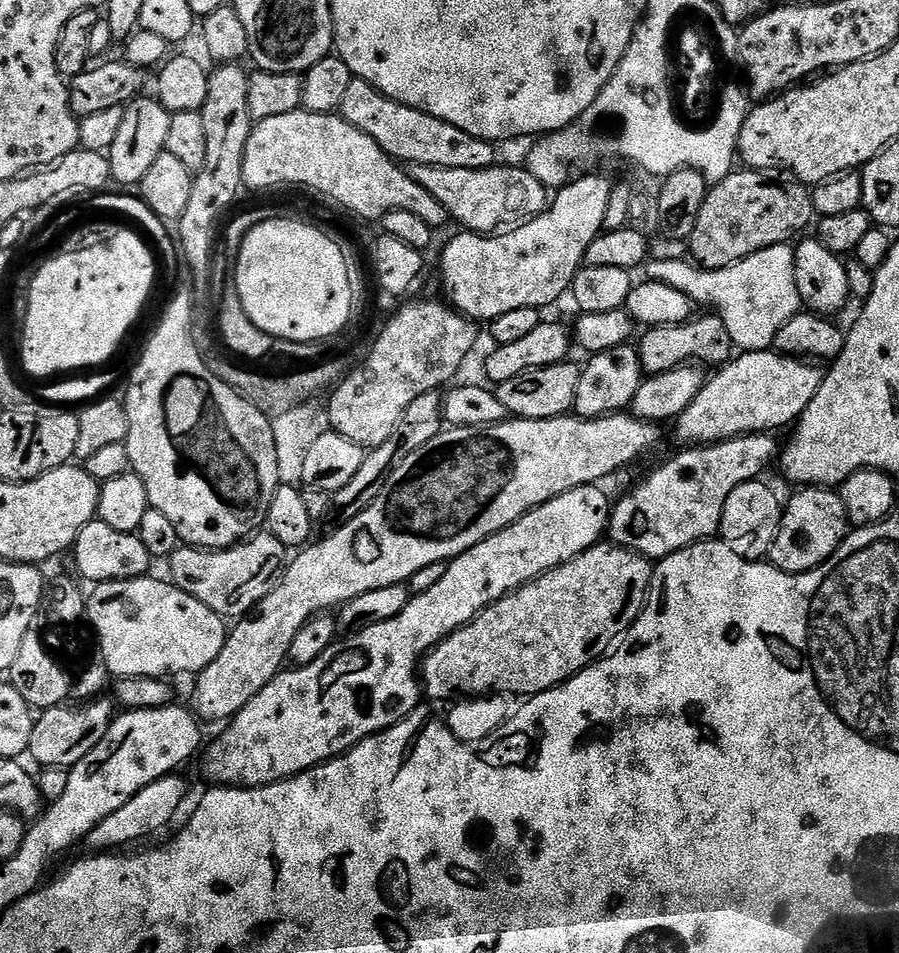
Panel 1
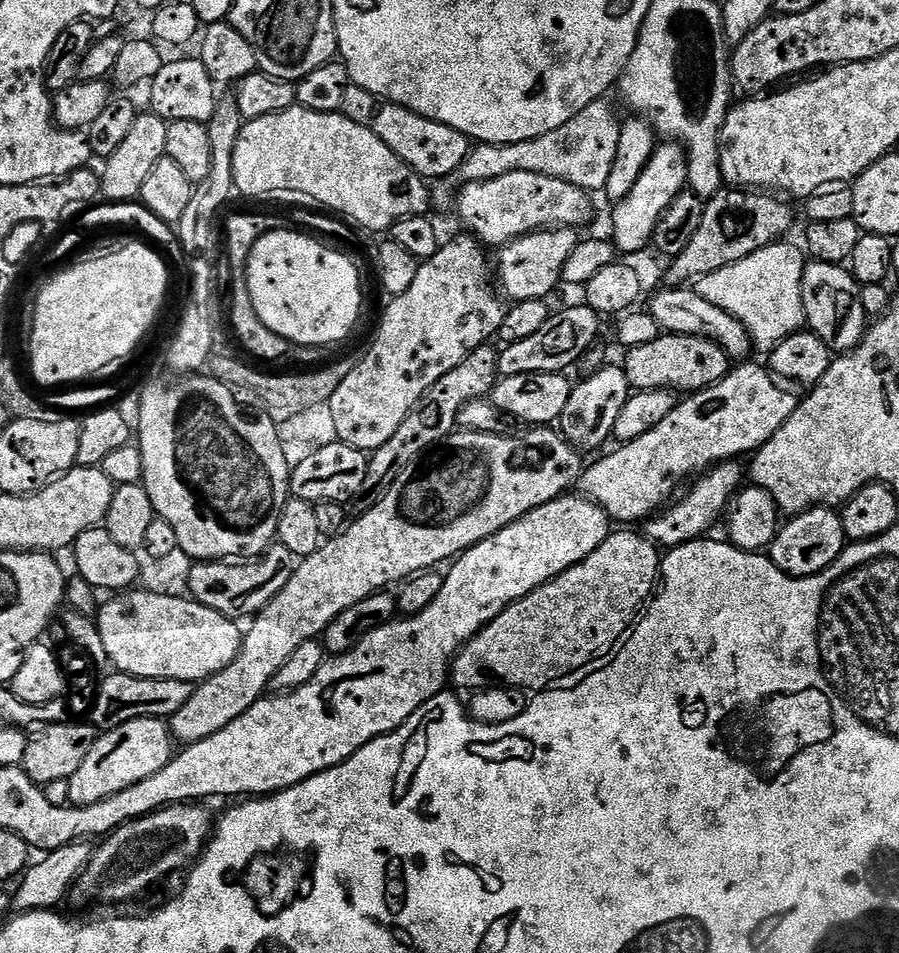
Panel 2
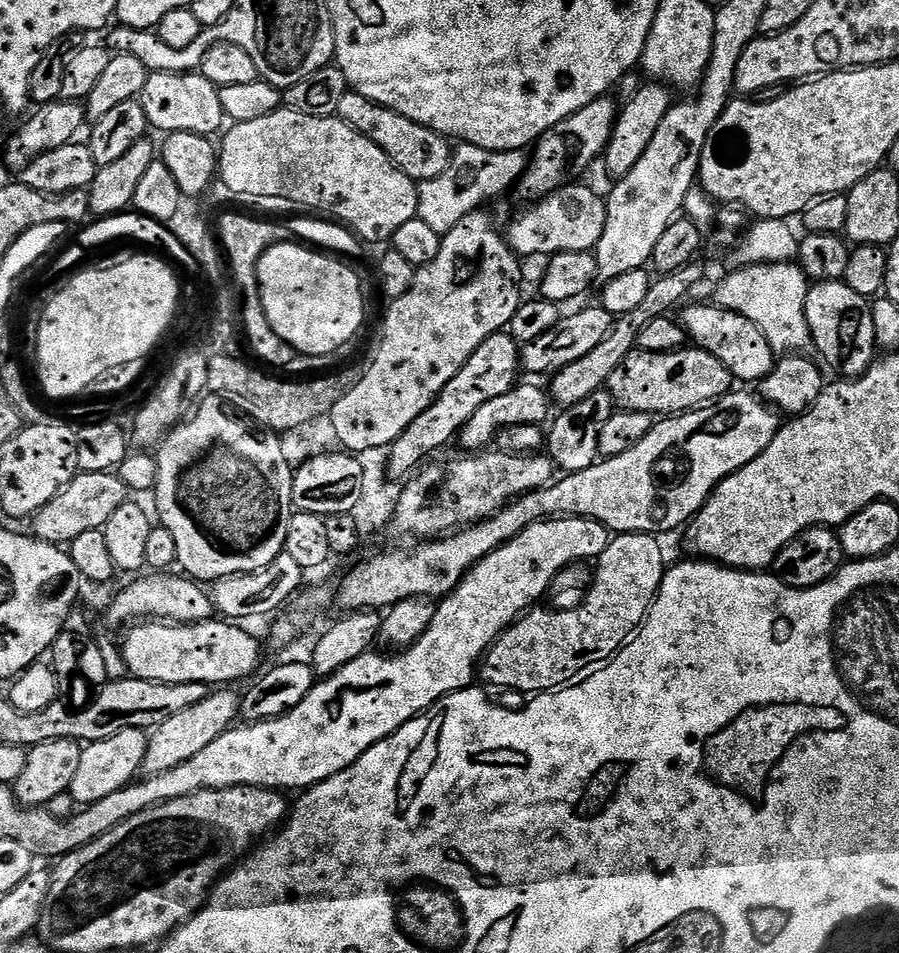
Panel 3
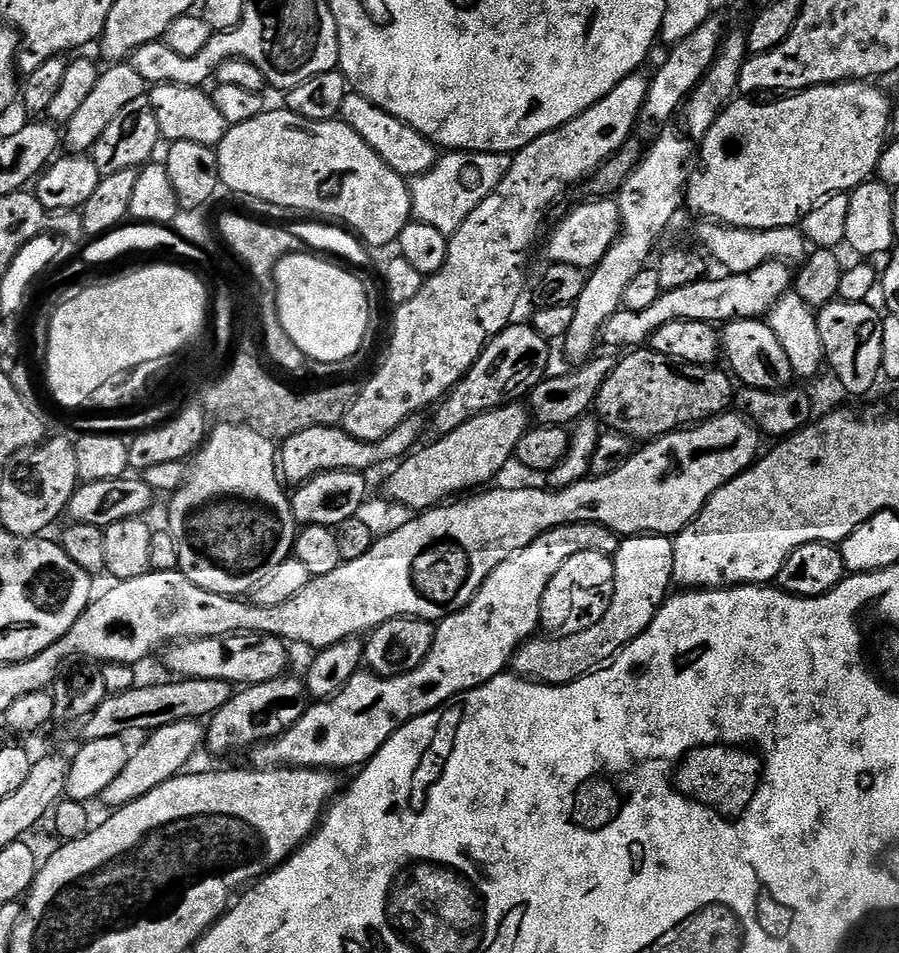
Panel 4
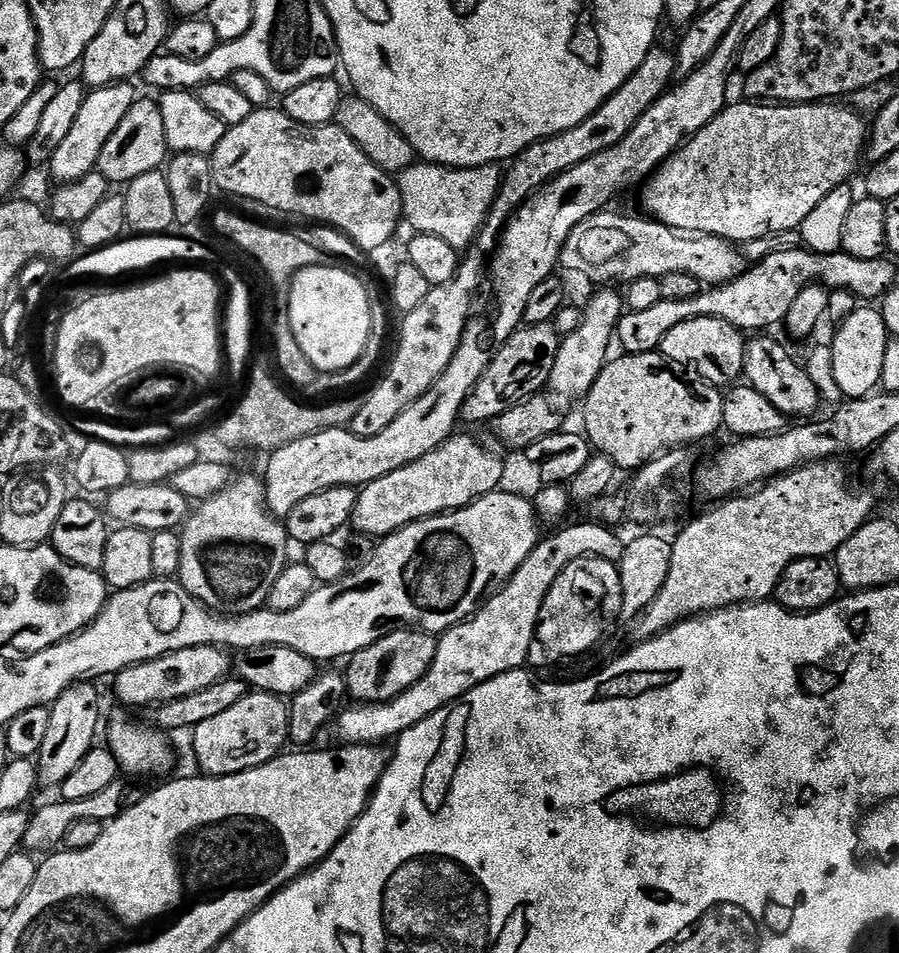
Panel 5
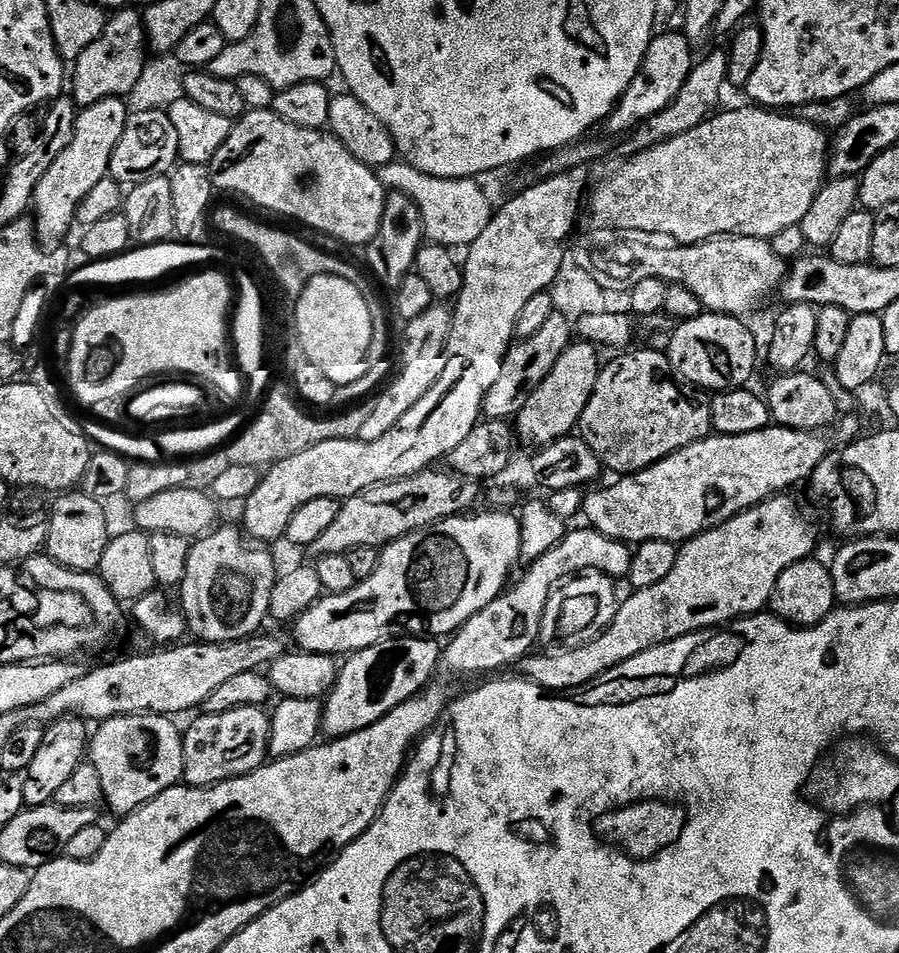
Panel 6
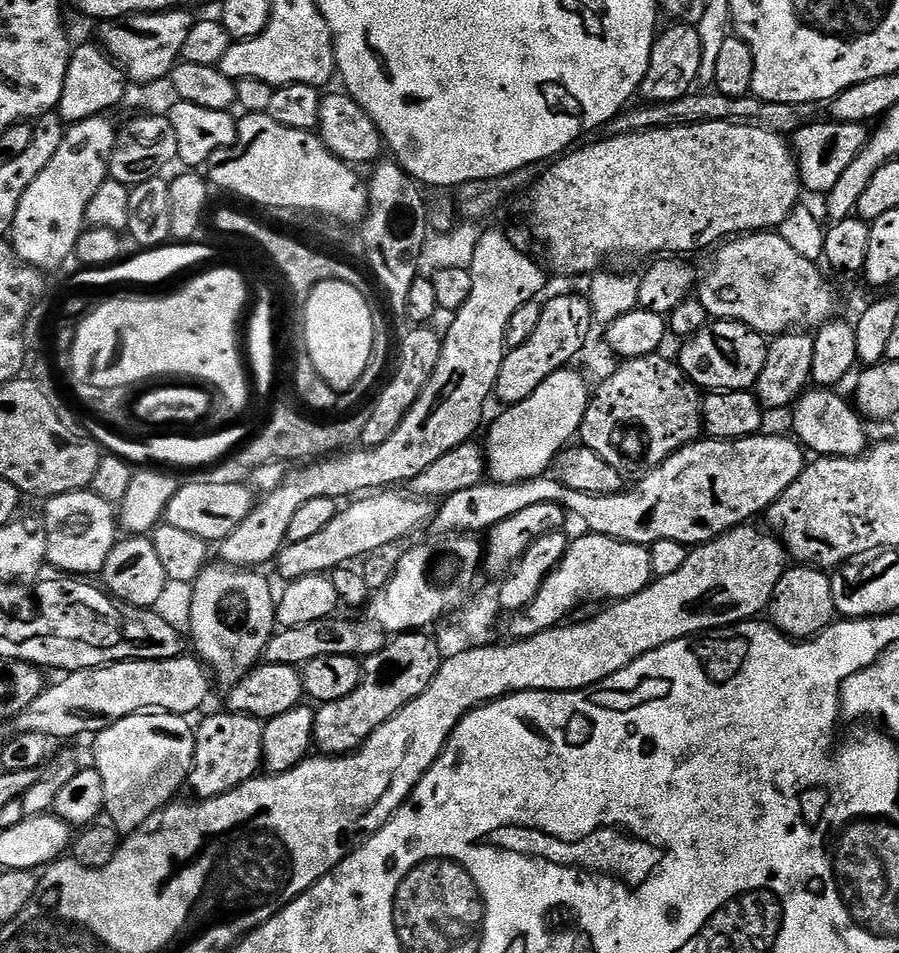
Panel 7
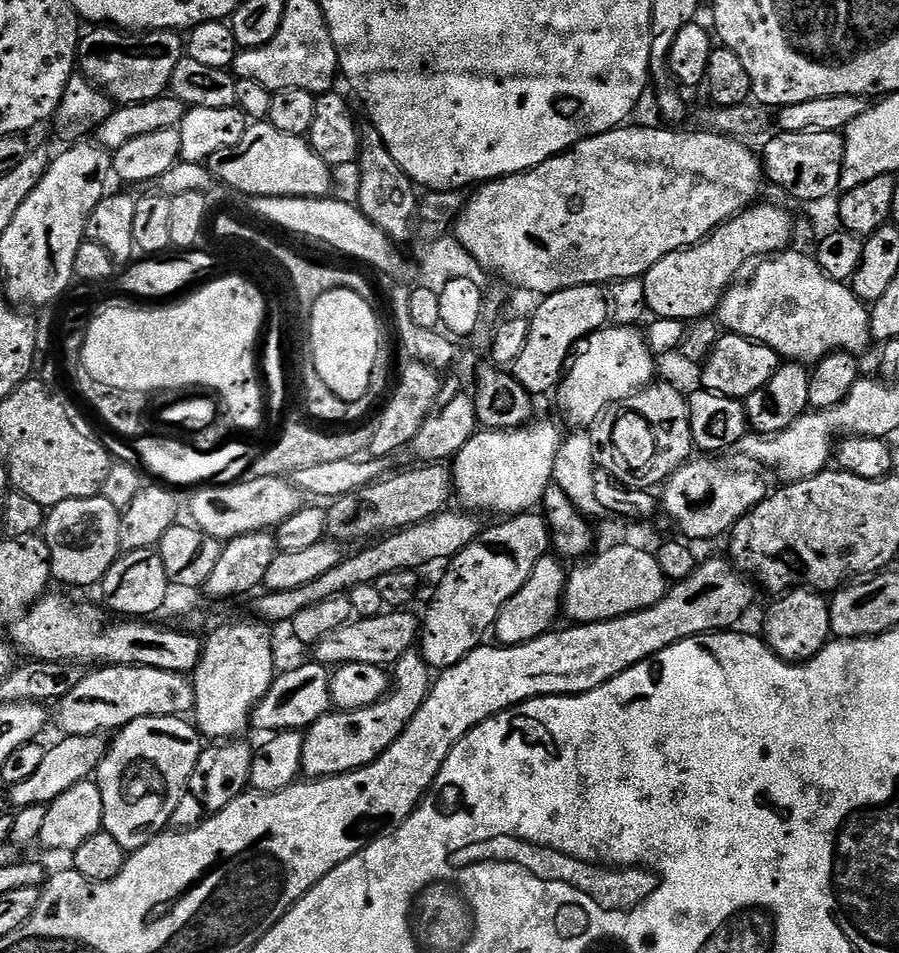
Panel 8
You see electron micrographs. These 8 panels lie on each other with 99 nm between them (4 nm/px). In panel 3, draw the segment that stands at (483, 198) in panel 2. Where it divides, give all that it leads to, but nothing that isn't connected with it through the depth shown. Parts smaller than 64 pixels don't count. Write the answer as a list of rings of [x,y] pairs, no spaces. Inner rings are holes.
[[[577,182],[575,184],[569,184],[566,188],[560,188],[552,196],[547,196],[545,200],[537,200],[531,206],[525,207],[528,208],[525,212],[520,212],[512,220],[512,225],[509,226],[508,232],[506,228],[506,239],[508,245],[512,247],[513,252],[521,258],[527,258],[527,256],[544,256],[543,258],[551,258],[558,255],[560,252],[592,252],[595,249],[598,238],[602,238],[602,230],[606,226],[606,214],[608,213],[608,206],[603,195],[599,196],[592,188],[587,188],[584,185],[584,182]]]

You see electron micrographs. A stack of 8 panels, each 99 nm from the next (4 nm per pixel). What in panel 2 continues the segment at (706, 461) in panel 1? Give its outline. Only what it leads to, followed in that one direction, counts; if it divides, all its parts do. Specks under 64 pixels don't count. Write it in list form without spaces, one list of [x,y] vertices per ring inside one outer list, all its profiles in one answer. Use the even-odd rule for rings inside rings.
[[[739,459],[725,460],[724,463],[717,464],[716,467],[709,468],[707,472],[697,475],[691,481],[692,489],[690,489],[690,484],[687,491],[675,503],[665,507],[663,511],[647,521],[646,535],[648,539],[661,549],[667,550],[677,548],[679,544],[685,544],[691,540],[701,539],[705,534],[711,533],[708,531],[715,526],[716,519],[719,516],[721,519],[725,515],[726,509],[745,483],[743,480],[746,480],[746,468],[745,465],[743,468],[740,464],[743,463]]]

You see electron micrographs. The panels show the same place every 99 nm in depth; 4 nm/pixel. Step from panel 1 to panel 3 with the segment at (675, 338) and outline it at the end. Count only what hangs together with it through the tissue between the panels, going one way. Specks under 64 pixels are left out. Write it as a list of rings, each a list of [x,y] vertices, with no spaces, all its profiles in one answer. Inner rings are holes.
[[[685,346],[675,352],[641,352],[631,354],[614,370],[607,382],[607,391],[625,412],[648,412],[654,418],[703,408],[733,391],[734,378],[714,354],[695,346]]]

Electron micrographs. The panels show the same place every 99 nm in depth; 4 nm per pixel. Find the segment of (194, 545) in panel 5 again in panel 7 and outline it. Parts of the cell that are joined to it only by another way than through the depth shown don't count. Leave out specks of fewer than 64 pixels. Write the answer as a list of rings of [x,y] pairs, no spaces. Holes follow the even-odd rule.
[[[212,562],[191,585],[192,605],[188,608],[187,628],[190,644],[196,647],[195,655],[214,673],[217,685],[239,684],[264,660],[266,646],[278,631],[277,597],[274,592],[272,596],[272,588],[262,573]]]

